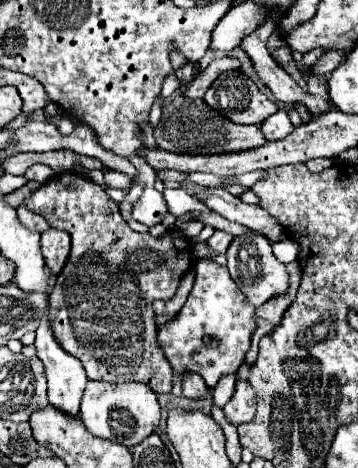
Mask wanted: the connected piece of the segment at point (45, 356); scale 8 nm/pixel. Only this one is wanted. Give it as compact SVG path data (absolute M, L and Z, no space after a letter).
M46 306L46 312L44 316L40 318L40 326L36 328L36 350L38 350L38 358L42 360L44 364L44 370L46 370L46 380L48 380L48 400L52 406L60 408L62 412L68 412L68 414L78 414L78 408L80 408L80 398L82 398L82 392L86 388L86 372L80 364L80 360L76 360L76 356L64 352L64 348L60 348L58 340L54 338L54 332L52 332L52 318L50 318L50 312L48 312L50 306Z

